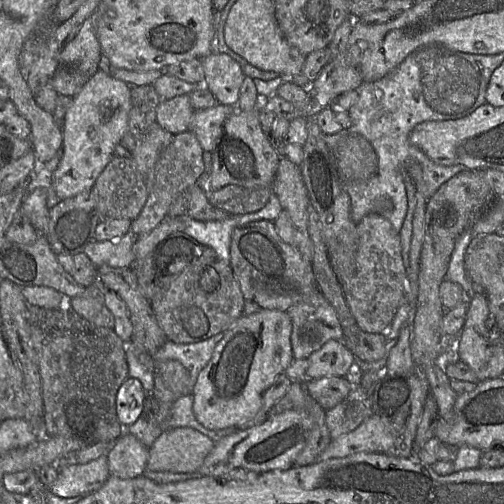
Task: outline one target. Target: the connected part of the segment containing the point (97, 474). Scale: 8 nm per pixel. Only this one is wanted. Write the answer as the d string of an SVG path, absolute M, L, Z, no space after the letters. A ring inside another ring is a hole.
M108 454L86 464L60 468L58 478L48 490L61 498L86 496L98 491L110 477Z

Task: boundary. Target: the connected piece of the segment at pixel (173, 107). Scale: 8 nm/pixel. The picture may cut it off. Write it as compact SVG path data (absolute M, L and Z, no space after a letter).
M188 95L160 101L156 109L156 123L174 137L188 130L194 111Z

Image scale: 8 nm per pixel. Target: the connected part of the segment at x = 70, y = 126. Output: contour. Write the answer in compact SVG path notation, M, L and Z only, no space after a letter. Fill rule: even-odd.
M99 69L74 96L73 103L62 121L62 158L52 175L52 186L60 200L91 191L97 177L114 156L116 146L128 129L128 115L131 108L130 92L131 87L125 82L114 79Z

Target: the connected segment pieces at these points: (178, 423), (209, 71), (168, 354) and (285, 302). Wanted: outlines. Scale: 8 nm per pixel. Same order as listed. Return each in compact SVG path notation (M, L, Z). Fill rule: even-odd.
M192 394L178 398L173 402L170 410L170 416L166 420L166 427L168 427L168 429L176 427L187 427L194 429L207 437L209 435L213 438L230 435L239 431L239 429L234 426L221 430L209 430L196 420L192 408Z
M214 51L200 61L204 71L203 85L212 93L217 104L236 106L245 77L240 65L228 55Z
M219 333L194 344L176 344L168 340L152 357L157 363L179 361L187 369L194 386L199 373L208 364L223 337L224 333Z
M271 221L250 222L233 231L230 266L244 299L264 309L287 312L317 289L312 263L280 238Z

